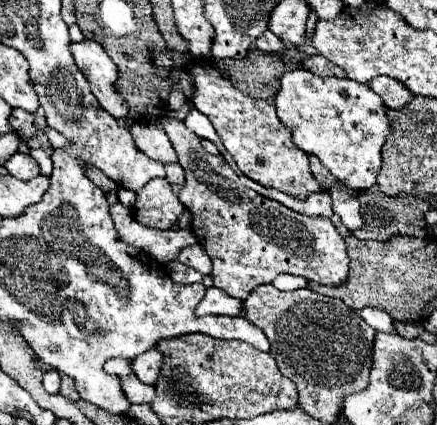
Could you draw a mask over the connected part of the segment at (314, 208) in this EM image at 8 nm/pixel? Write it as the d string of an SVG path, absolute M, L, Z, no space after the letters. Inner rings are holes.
M242 172L238 174L240 176L240 182L252 190L256 190L258 194L266 196L266 198L272 198L272 200L278 200L280 204L296 210L296 212L302 212L302 214L308 214L308 216L332 216L332 198L328 192L312 192L308 194L306 198L296 198L296 196L290 196L286 192L280 192L280 190L274 190L274 188L266 188L266 186L260 186L258 182L246 178Z

